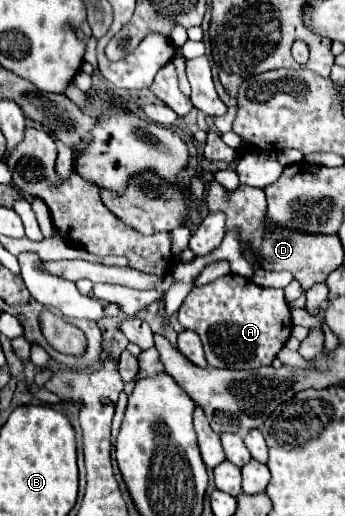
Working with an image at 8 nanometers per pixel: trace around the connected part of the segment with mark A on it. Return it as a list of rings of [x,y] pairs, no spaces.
[[[232,273],[214,283],[194,287],[178,309],[178,321],[182,329],[200,335],[206,361],[216,369],[260,369],[270,365],[292,331],[282,289],[258,287],[250,279]]]

